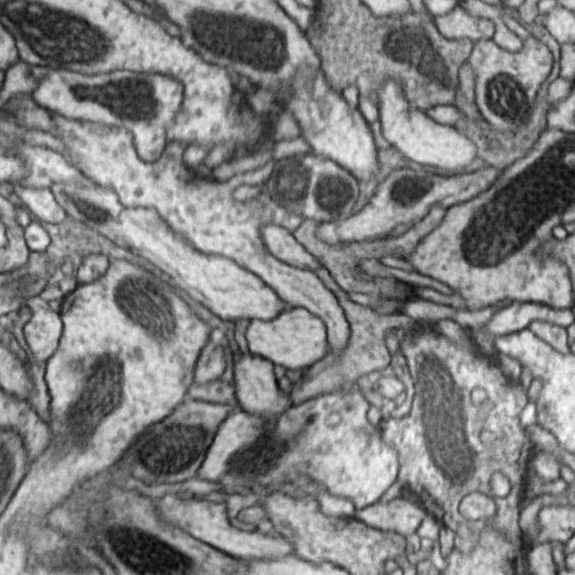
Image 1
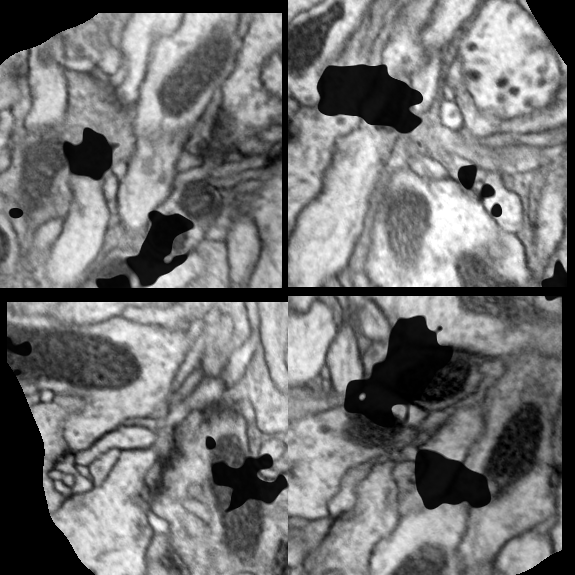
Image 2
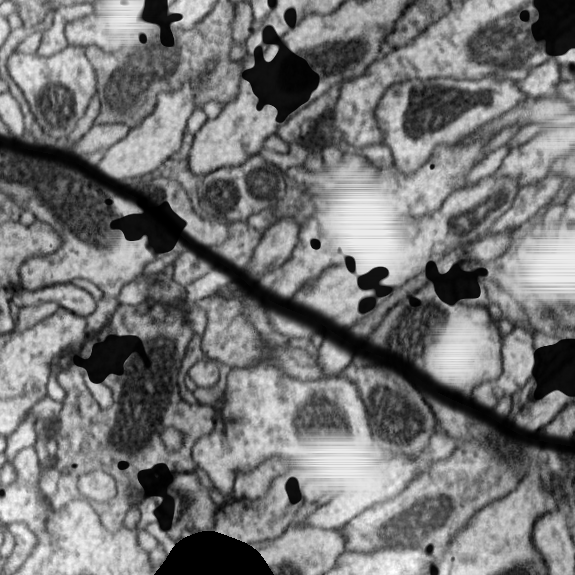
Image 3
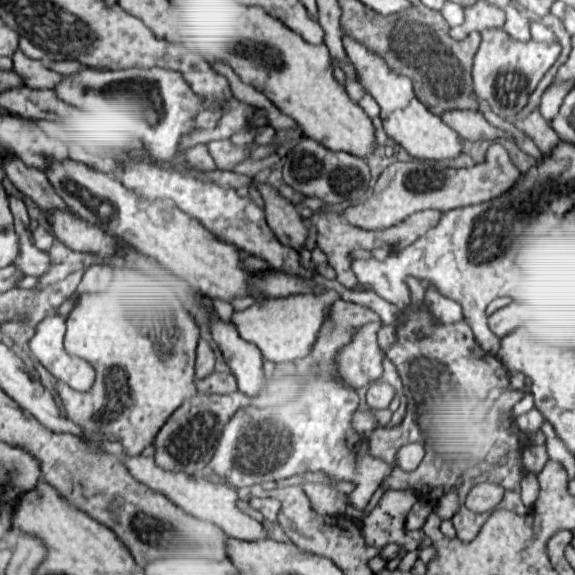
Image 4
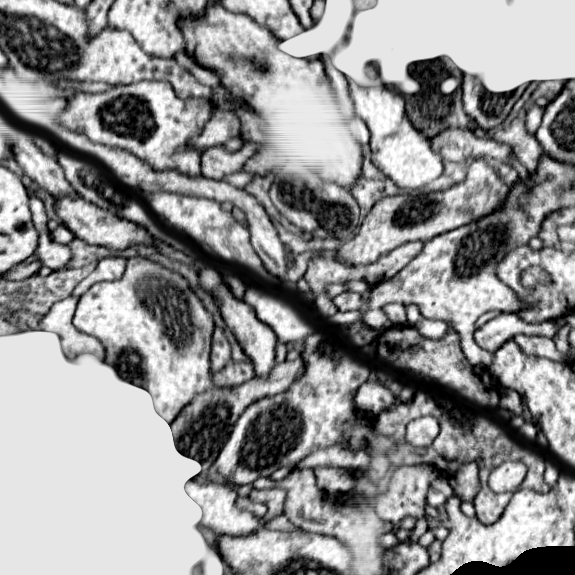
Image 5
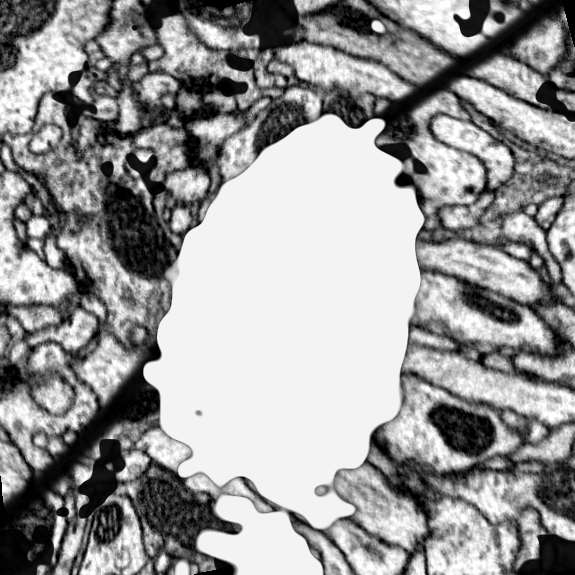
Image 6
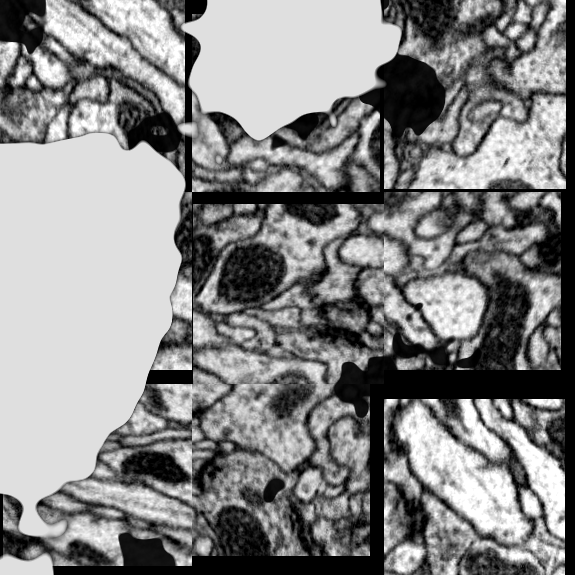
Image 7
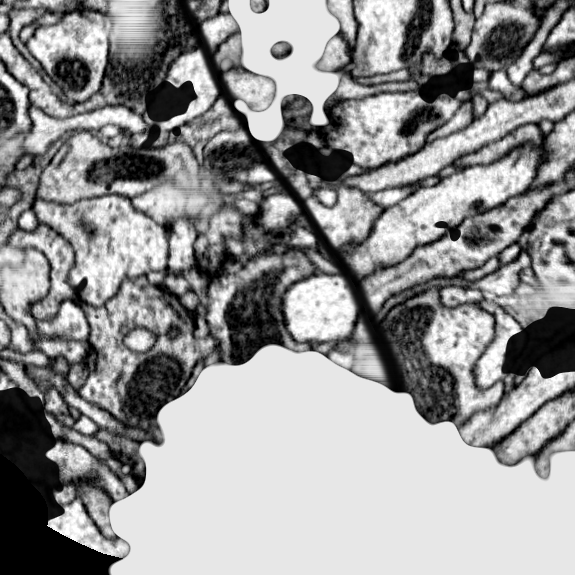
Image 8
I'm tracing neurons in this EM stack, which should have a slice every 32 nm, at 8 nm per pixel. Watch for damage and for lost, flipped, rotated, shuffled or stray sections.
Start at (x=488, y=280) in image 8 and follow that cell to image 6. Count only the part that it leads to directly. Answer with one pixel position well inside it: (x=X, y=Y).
(x=518, y=227)

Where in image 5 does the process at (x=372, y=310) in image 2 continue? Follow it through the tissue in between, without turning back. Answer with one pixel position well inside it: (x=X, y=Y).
(x=221, y=350)

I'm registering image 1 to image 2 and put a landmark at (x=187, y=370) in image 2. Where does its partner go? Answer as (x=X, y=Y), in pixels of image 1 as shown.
(x=425, y=284)

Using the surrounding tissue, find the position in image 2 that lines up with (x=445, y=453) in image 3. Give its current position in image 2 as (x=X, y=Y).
(x=499, y=372)

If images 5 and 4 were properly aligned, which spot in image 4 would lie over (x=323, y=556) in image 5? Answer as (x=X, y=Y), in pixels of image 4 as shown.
(x=314, y=574)

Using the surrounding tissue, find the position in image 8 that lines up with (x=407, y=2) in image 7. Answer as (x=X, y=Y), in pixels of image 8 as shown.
(x=169, y=394)

